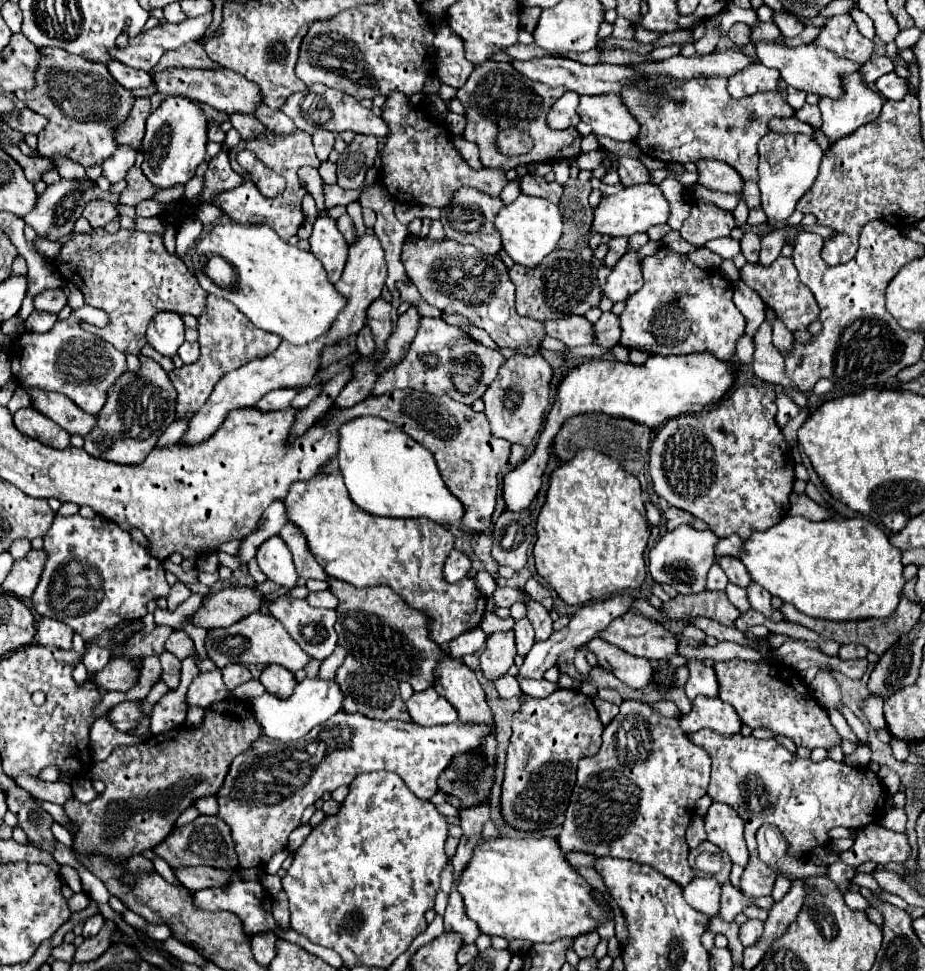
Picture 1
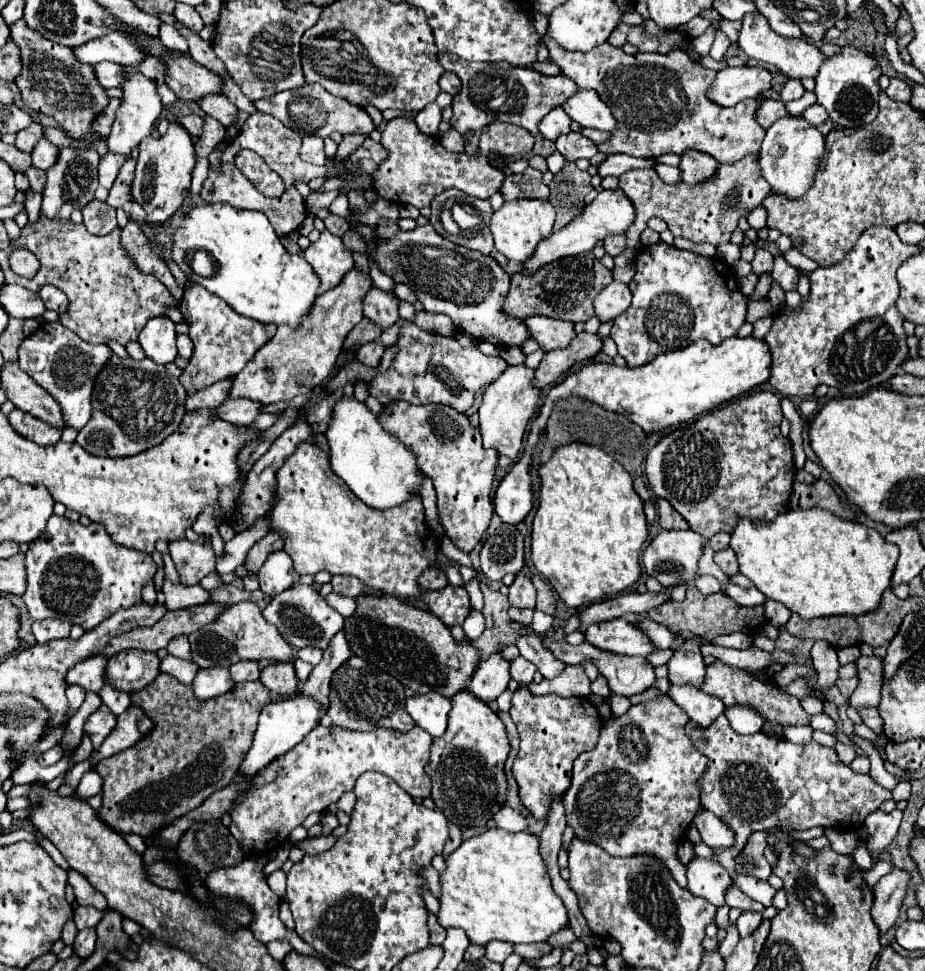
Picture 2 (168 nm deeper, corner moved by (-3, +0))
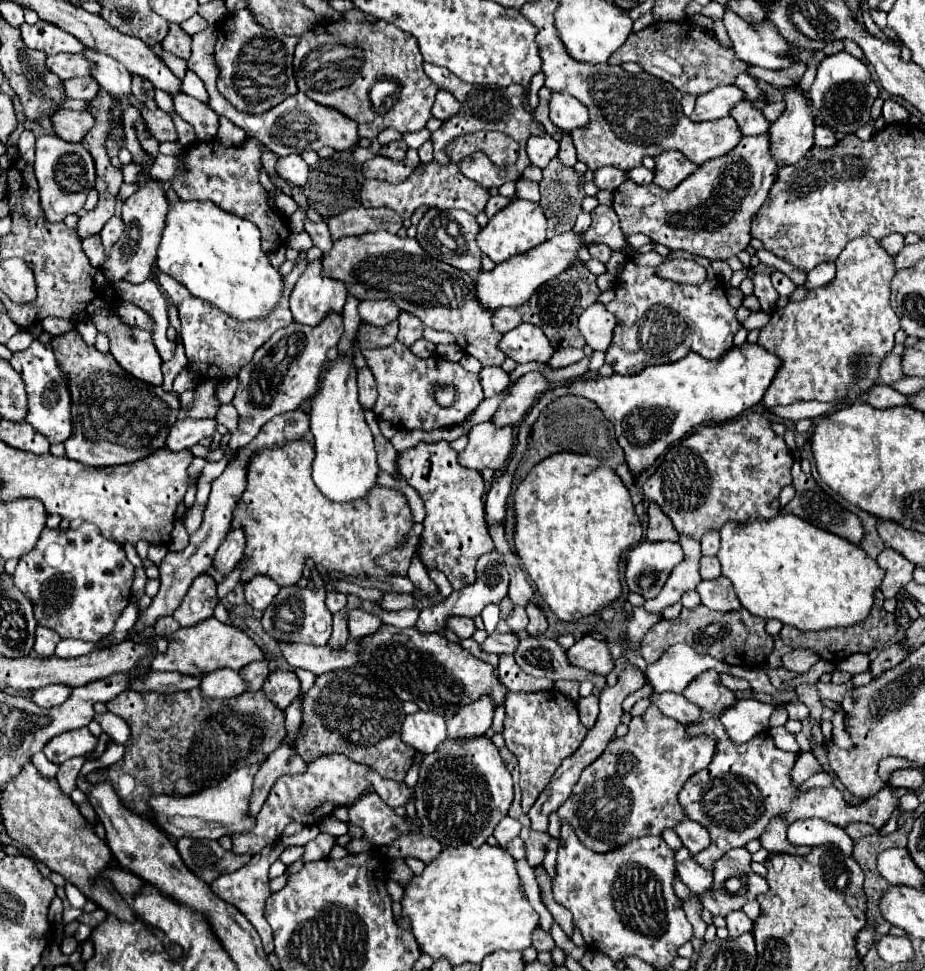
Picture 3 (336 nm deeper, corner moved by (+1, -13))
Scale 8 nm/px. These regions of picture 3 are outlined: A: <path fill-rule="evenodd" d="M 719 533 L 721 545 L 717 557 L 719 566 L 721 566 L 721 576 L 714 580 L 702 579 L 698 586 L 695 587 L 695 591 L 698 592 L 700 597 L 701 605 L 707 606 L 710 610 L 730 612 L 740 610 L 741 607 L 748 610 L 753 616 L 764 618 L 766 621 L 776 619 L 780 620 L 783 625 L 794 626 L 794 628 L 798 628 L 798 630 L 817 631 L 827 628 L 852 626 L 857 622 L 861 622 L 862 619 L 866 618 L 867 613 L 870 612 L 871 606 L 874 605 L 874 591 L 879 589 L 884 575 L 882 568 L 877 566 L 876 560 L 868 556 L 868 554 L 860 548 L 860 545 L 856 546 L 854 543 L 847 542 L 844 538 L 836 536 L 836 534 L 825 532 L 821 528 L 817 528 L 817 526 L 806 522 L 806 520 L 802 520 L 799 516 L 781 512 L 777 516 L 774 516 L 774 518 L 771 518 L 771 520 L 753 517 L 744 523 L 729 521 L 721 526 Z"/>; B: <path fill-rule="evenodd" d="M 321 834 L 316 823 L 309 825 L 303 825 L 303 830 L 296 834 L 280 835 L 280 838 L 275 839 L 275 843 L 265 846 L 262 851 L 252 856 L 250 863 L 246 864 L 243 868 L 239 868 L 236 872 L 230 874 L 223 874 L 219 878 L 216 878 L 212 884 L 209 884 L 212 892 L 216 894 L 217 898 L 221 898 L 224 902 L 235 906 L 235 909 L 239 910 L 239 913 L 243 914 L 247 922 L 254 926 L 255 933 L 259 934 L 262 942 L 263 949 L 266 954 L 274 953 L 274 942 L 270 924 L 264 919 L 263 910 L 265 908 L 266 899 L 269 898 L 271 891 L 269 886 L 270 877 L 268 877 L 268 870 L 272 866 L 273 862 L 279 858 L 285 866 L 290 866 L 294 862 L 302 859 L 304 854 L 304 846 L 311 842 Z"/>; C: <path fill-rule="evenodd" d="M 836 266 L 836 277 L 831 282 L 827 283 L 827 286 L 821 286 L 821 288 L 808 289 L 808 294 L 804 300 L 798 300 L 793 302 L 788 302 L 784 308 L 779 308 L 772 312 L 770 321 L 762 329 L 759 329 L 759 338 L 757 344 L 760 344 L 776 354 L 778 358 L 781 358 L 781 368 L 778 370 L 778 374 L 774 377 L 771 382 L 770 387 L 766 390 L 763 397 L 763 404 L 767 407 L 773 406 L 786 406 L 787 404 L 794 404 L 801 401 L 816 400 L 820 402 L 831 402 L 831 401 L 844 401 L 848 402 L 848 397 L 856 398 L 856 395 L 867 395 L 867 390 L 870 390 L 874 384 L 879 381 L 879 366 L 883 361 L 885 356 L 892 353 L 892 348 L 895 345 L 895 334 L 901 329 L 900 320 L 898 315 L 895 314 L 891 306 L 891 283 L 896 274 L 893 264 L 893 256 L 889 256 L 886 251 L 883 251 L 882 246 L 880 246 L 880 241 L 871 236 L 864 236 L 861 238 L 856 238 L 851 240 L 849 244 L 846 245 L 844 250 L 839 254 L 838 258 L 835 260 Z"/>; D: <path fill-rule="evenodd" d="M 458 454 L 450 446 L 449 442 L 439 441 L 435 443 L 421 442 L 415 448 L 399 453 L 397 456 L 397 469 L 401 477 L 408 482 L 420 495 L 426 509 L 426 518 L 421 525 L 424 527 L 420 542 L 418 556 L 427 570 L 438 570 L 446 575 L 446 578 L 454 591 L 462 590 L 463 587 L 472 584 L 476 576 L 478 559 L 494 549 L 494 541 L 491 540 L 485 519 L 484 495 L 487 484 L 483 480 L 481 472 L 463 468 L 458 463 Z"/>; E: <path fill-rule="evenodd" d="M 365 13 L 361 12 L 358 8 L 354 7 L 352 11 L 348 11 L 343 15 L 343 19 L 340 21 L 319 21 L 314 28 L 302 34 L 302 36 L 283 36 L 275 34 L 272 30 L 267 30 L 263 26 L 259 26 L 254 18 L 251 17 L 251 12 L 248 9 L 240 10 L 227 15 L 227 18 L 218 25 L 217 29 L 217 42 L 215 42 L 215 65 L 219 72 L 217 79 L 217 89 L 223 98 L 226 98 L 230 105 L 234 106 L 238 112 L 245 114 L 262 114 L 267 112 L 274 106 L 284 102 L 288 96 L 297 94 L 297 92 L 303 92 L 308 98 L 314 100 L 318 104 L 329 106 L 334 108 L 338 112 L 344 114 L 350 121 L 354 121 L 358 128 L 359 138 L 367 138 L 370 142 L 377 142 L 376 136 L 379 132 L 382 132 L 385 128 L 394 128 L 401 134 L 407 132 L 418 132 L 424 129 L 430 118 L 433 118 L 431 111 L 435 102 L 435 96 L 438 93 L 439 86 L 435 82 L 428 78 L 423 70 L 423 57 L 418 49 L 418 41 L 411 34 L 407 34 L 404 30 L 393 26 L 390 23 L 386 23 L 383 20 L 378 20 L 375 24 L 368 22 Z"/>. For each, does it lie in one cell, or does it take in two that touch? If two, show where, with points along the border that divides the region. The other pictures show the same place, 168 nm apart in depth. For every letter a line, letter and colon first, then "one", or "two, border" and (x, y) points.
A: two, border (721, 575), (730, 582), (741, 606)
B: two, border (303, 847), (301, 845), (291, 845), (279, 857)
C: one
D: one
E: two, border (299, 37), (292, 54), (292, 73), (299, 91)

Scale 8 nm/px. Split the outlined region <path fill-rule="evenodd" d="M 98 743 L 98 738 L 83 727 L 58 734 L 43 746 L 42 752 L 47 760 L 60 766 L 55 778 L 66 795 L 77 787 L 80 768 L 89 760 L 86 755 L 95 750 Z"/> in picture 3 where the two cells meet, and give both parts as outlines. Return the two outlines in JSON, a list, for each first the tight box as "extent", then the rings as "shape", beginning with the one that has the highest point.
[{"extent":[42,727,98,765],"shape":[[[83,727],[54,736],[43,746],[42,752],[52,764],[60,765],[68,759],[90,753],[98,743],[98,738]]]},{"extent":[56,754,89,795],"shape":[[[83,754],[82,756],[77,756],[72,759],[68,759],[62,764],[60,764],[58,768],[58,773],[56,774],[56,780],[61,788],[65,792],[66,795],[69,795],[74,788],[76,788],[76,779],[78,774],[80,774],[80,768],[84,766],[84,762],[89,760],[87,754]]]}]

